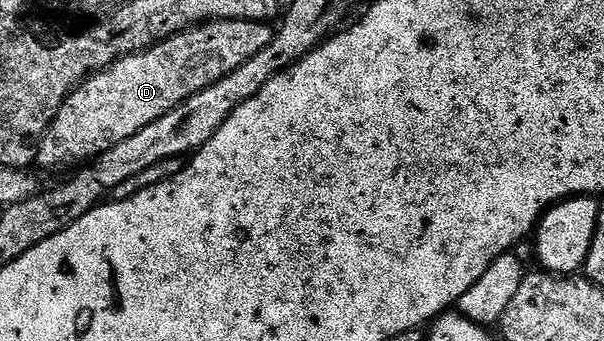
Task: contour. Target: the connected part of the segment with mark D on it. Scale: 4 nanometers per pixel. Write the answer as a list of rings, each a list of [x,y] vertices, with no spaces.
[[[216,19],[200,23],[179,31],[177,35],[169,35],[153,47],[147,47],[145,51],[135,51],[133,55],[126,55],[118,59],[109,67],[103,67],[101,71],[94,72],[80,87],[74,88],[56,113],[56,117],[50,122],[49,129],[37,144],[38,163],[42,167],[70,167],[73,163],[85,164],[93,161],[108,149],[120,145],[120,141],[128,141],[144,129],[144,125],[152,125],[164,113],[176,109],[188,97],[208,89],[216,81],[228,77],[240,65],[252,61],[256,53],[260,53],[265,47],[269,47],[274,39],[275,28],[266,21],[252,19]]]

